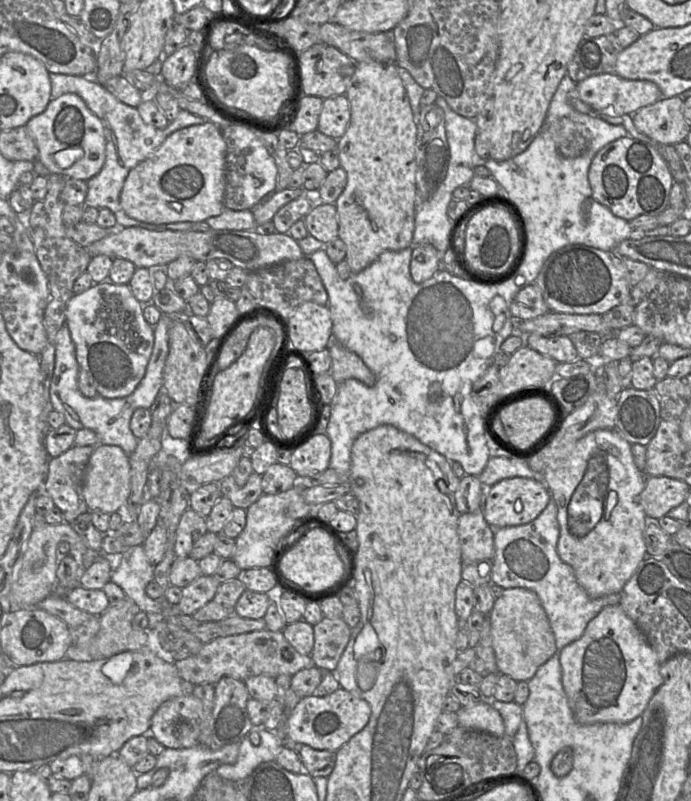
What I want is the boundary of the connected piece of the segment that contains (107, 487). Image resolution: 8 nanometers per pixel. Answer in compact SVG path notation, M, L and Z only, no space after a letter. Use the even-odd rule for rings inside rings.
M106 444L95 446L86 466L82 491L88 510L100 510L108 514L117 512L128 501L130 476L129 455L119 446Z

